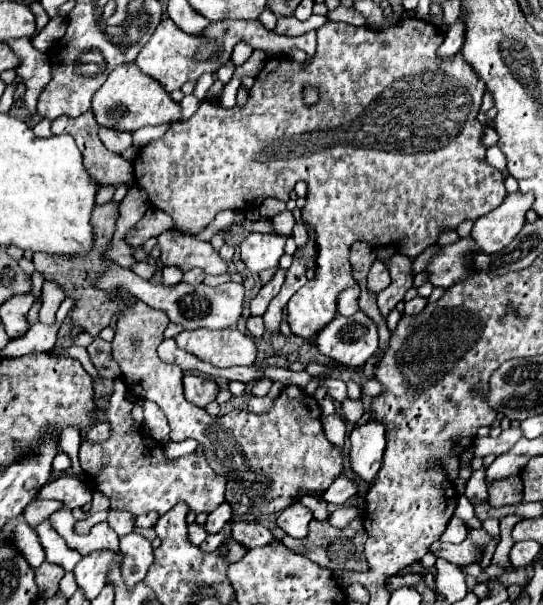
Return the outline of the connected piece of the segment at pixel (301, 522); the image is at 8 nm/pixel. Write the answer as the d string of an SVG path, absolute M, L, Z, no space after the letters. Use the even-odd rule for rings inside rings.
M295 502L295 504L287 506L287 508L281 512L281 516L277 518L277 524L279 524L289 536L293 536L293 538L305 538L305 534L307 534L307 524L309 524L311 520L313 520L313 512L311 512L307 506Z

